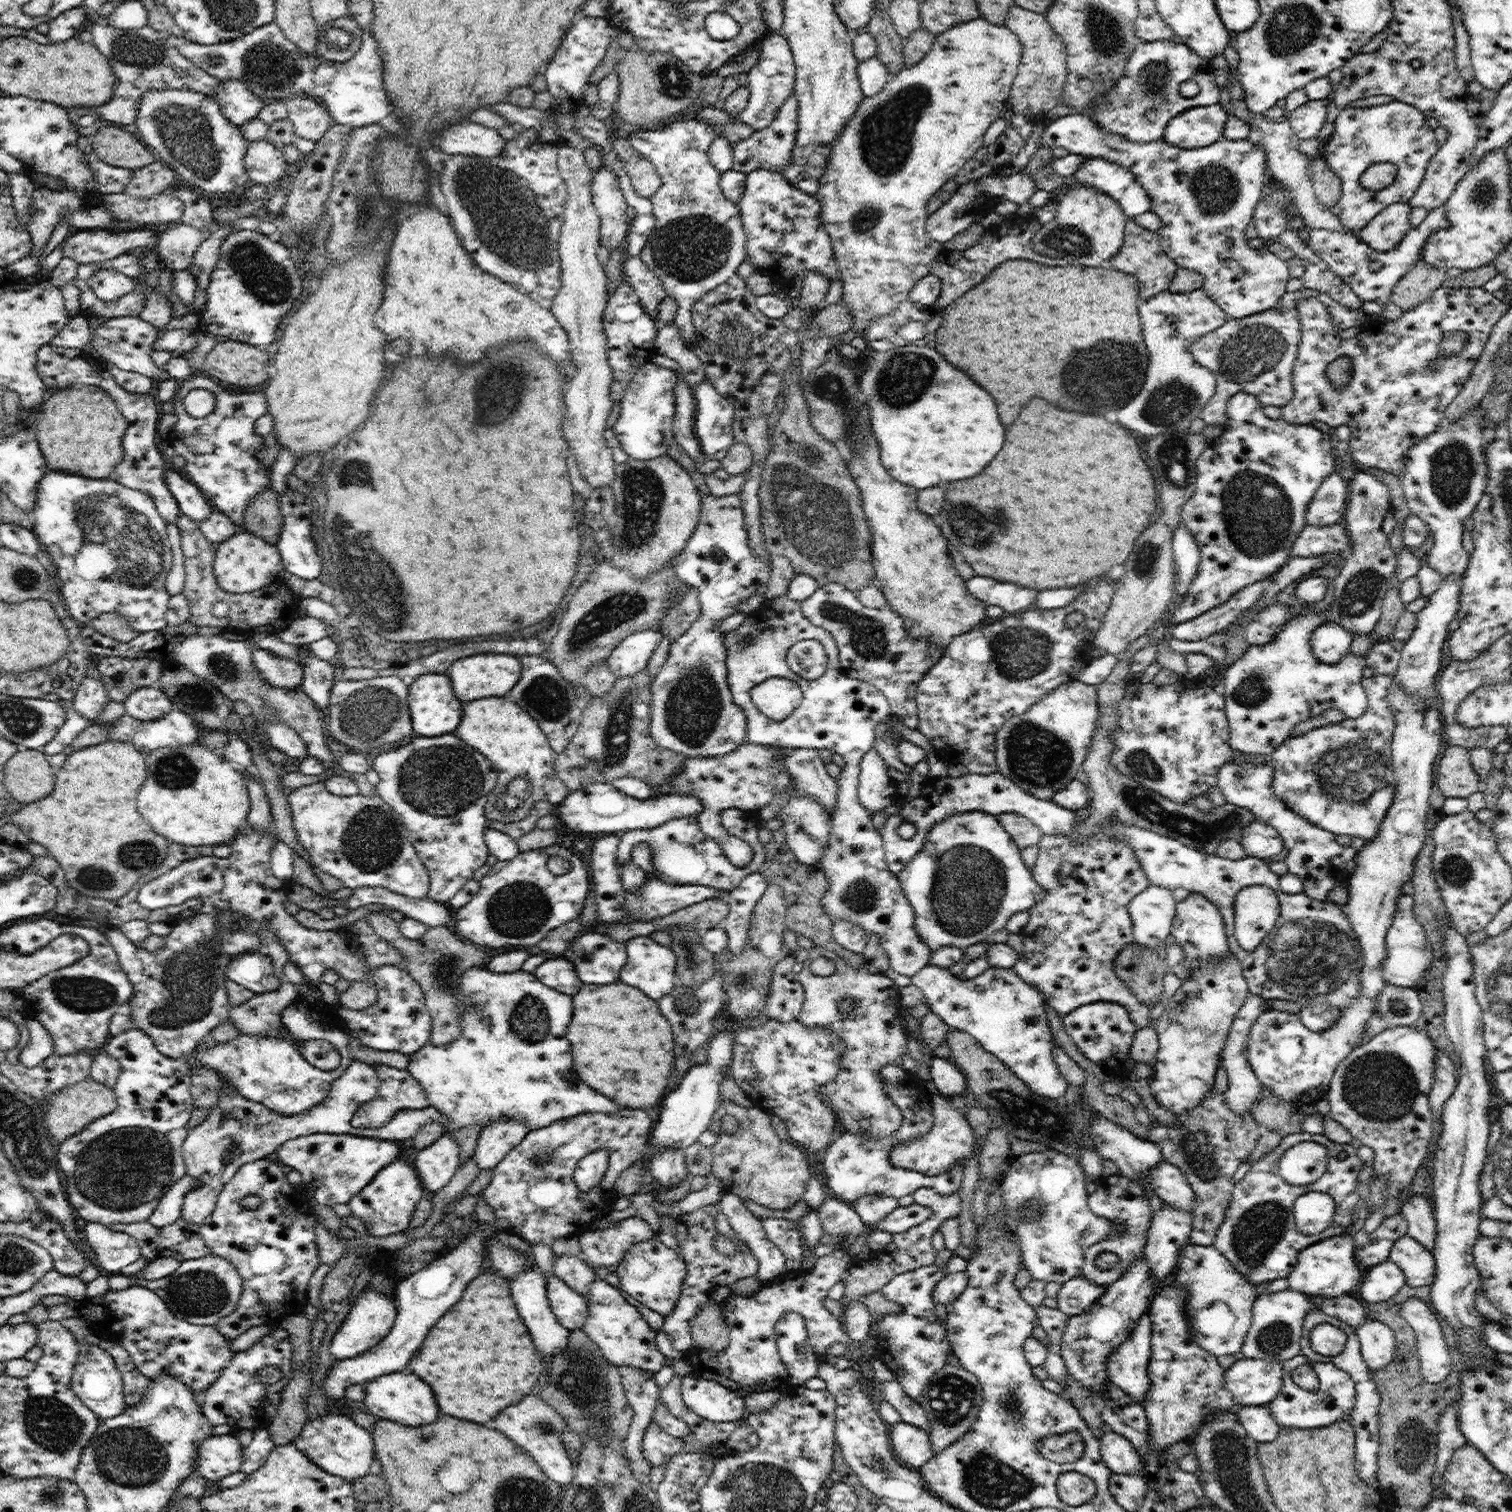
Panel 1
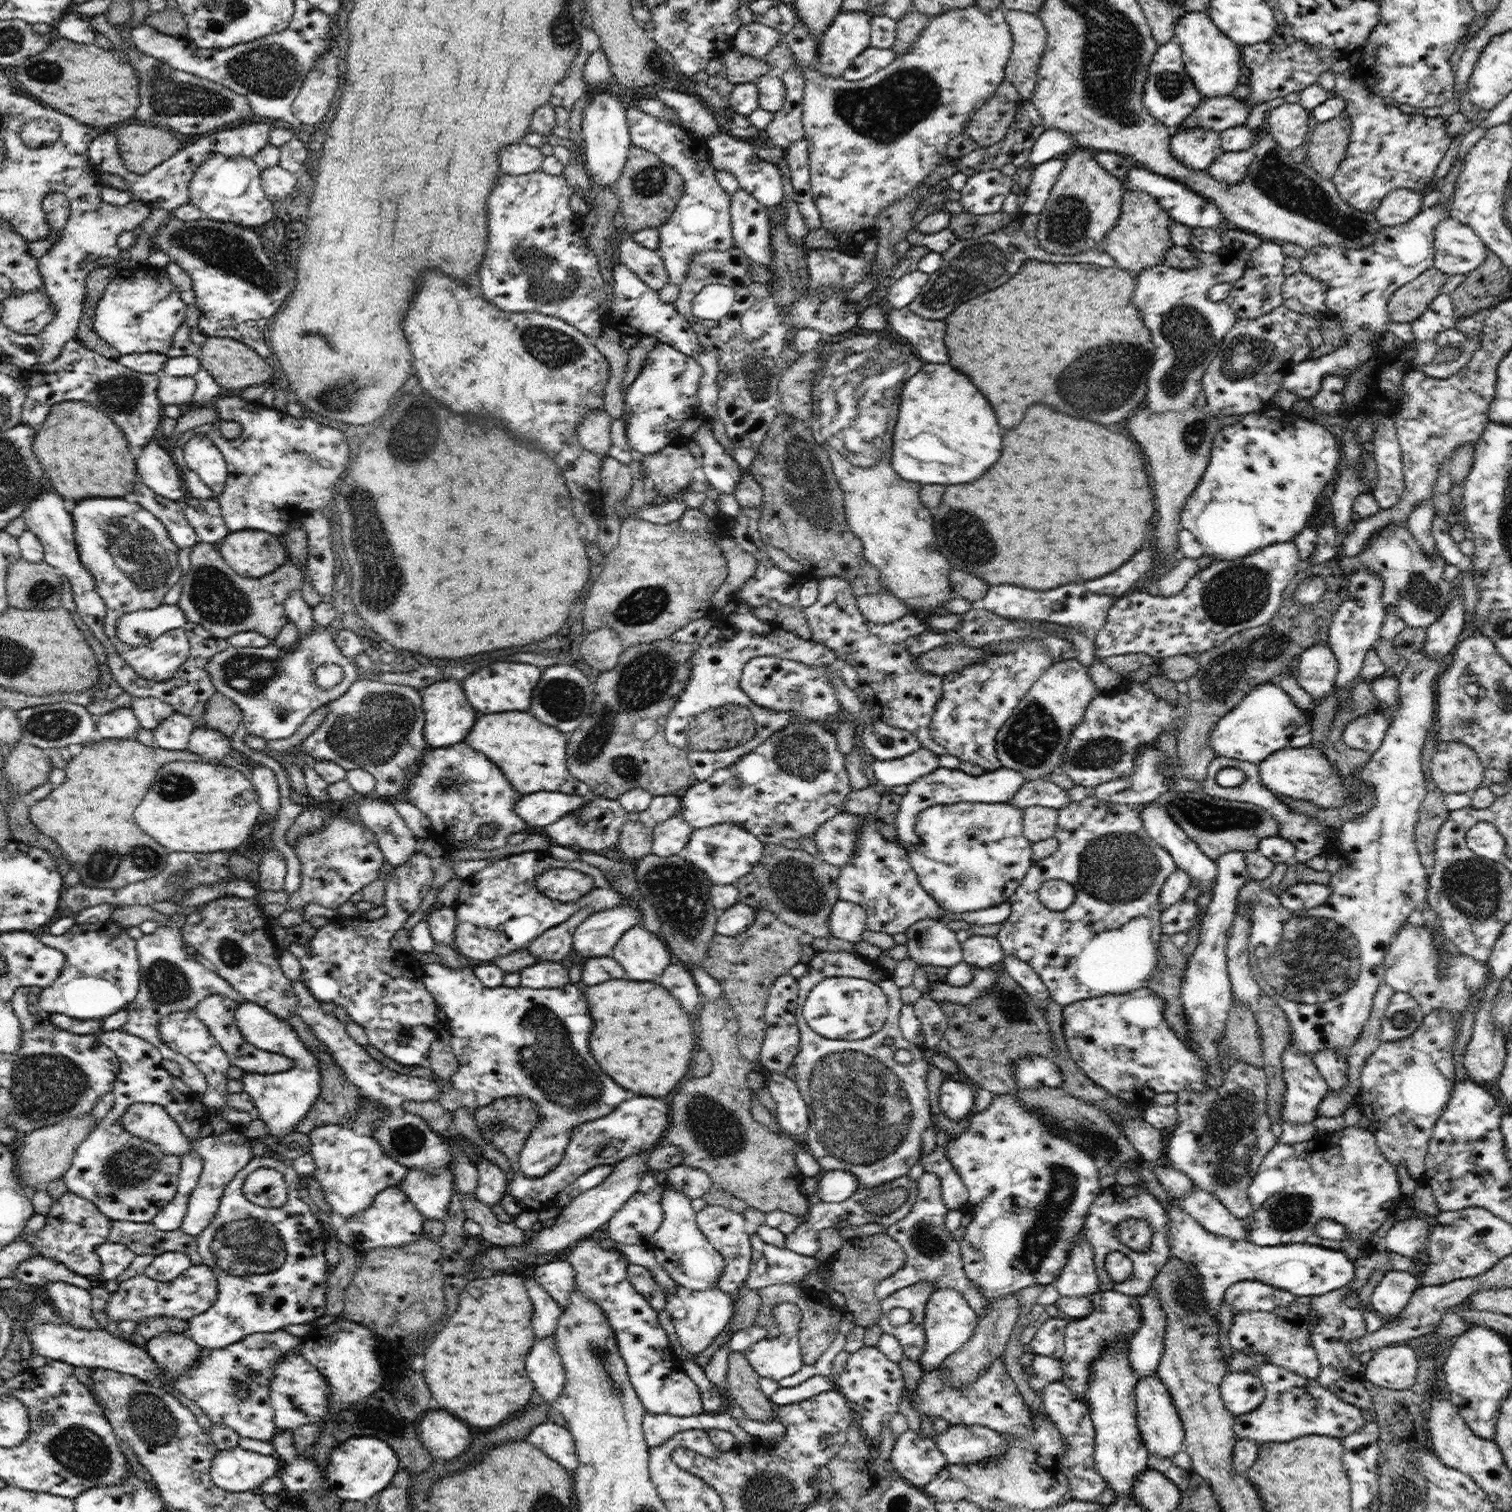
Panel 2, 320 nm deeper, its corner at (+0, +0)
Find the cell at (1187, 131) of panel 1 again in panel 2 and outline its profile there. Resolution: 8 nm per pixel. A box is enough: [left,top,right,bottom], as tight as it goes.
[1170,127,1224,171]

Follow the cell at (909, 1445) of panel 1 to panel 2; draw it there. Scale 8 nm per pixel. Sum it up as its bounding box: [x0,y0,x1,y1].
[889,1429,949,1489]

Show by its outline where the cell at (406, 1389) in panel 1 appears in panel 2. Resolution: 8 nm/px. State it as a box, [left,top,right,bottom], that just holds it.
[420,1410,472,1460]

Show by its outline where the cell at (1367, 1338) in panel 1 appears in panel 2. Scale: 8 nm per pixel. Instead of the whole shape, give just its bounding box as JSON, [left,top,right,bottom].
[1365,1344,1417,1390]

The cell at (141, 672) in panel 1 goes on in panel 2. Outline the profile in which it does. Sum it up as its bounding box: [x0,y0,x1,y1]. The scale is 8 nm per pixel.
[131,696,175,731]

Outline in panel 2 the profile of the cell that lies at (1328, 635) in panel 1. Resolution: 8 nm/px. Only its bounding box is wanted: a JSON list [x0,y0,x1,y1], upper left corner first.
[1298,643,1338,704]

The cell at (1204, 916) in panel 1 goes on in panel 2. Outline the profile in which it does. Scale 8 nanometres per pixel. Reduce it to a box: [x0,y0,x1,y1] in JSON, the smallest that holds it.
[1142,803,1218,893]

